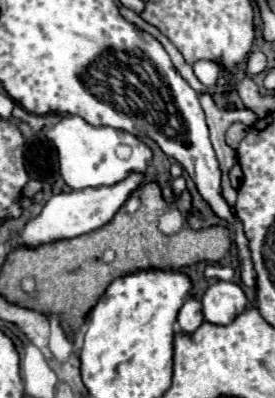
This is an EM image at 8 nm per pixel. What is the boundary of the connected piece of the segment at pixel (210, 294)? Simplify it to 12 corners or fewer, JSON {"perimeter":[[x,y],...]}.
{"perimeter":[[219,280],[201,298],[205,322],[225,326],[247,308],[239,284]]}

